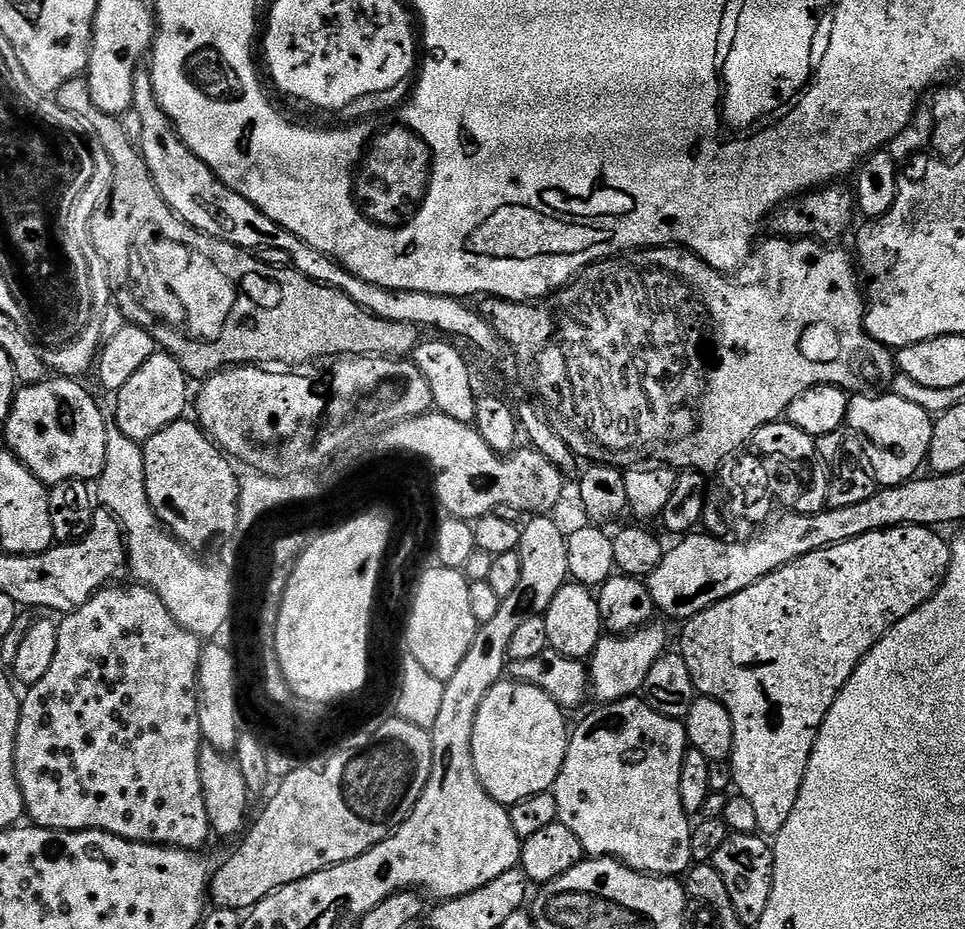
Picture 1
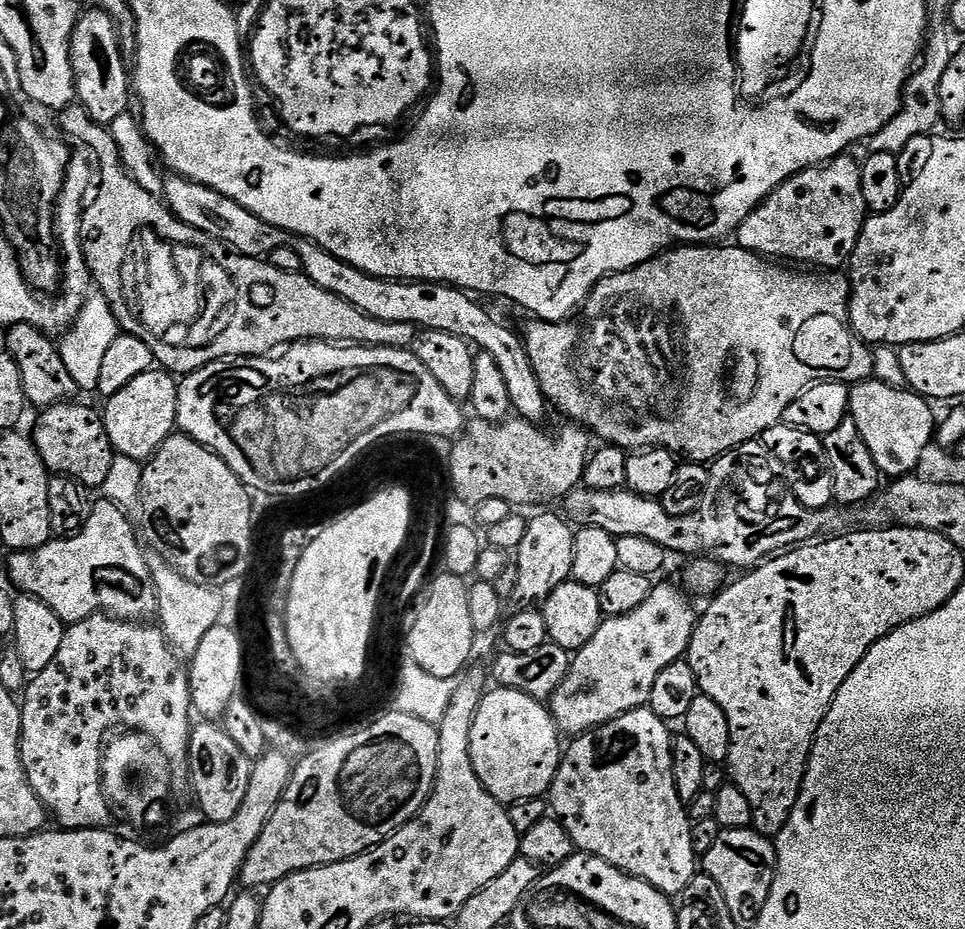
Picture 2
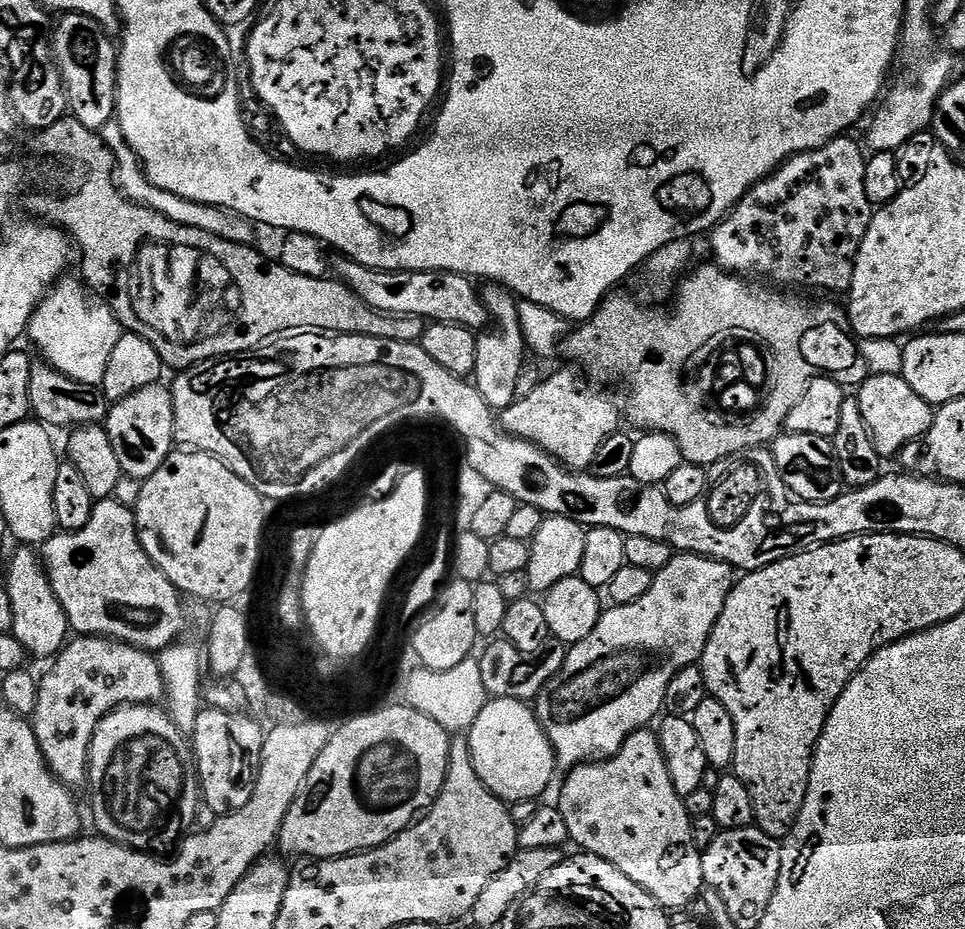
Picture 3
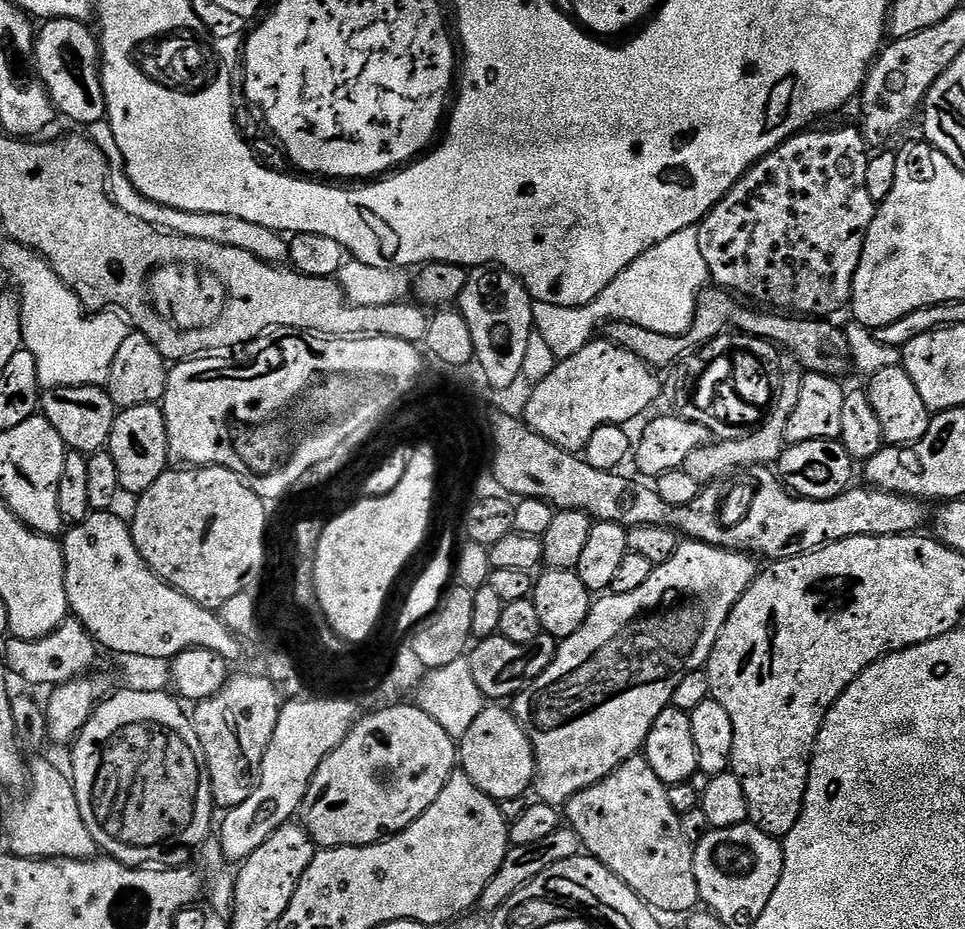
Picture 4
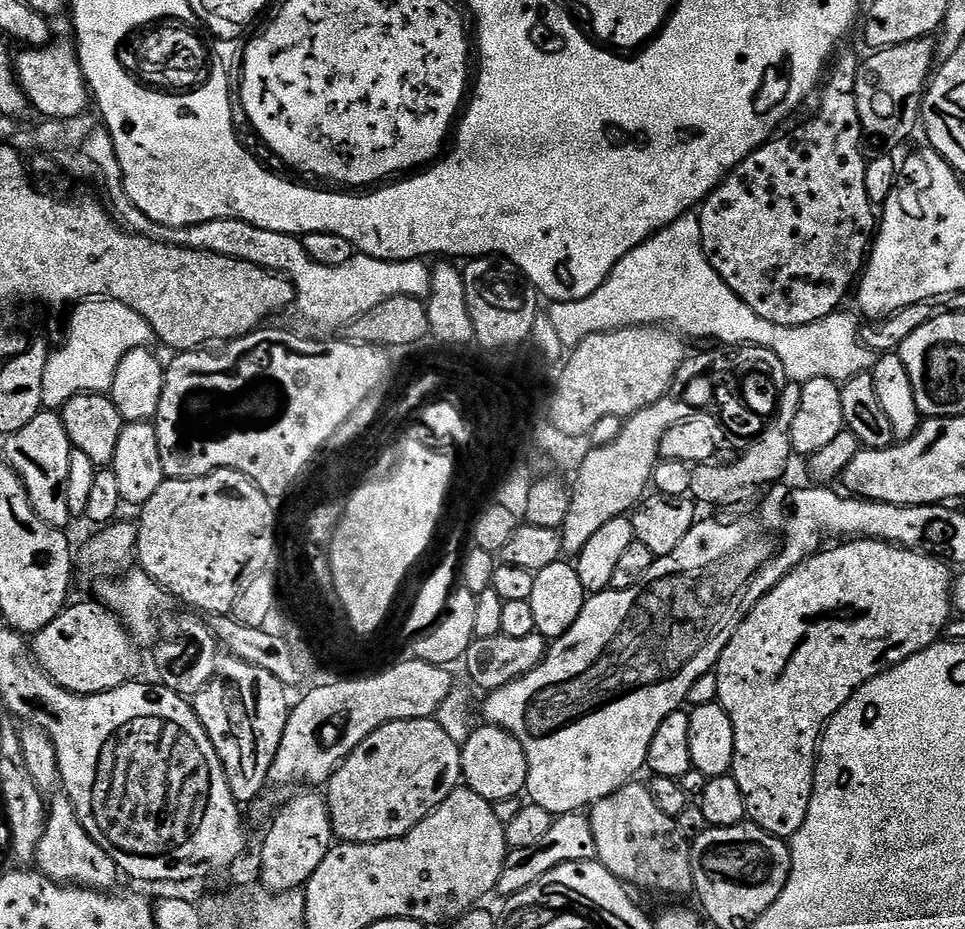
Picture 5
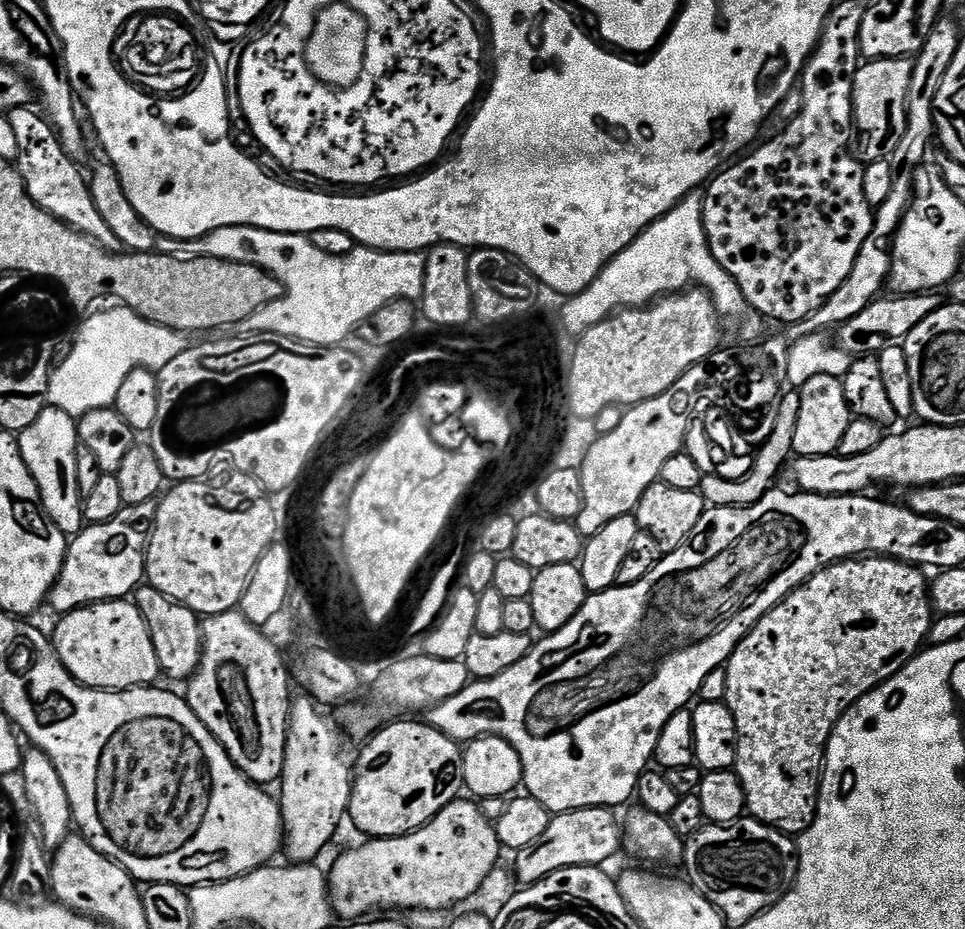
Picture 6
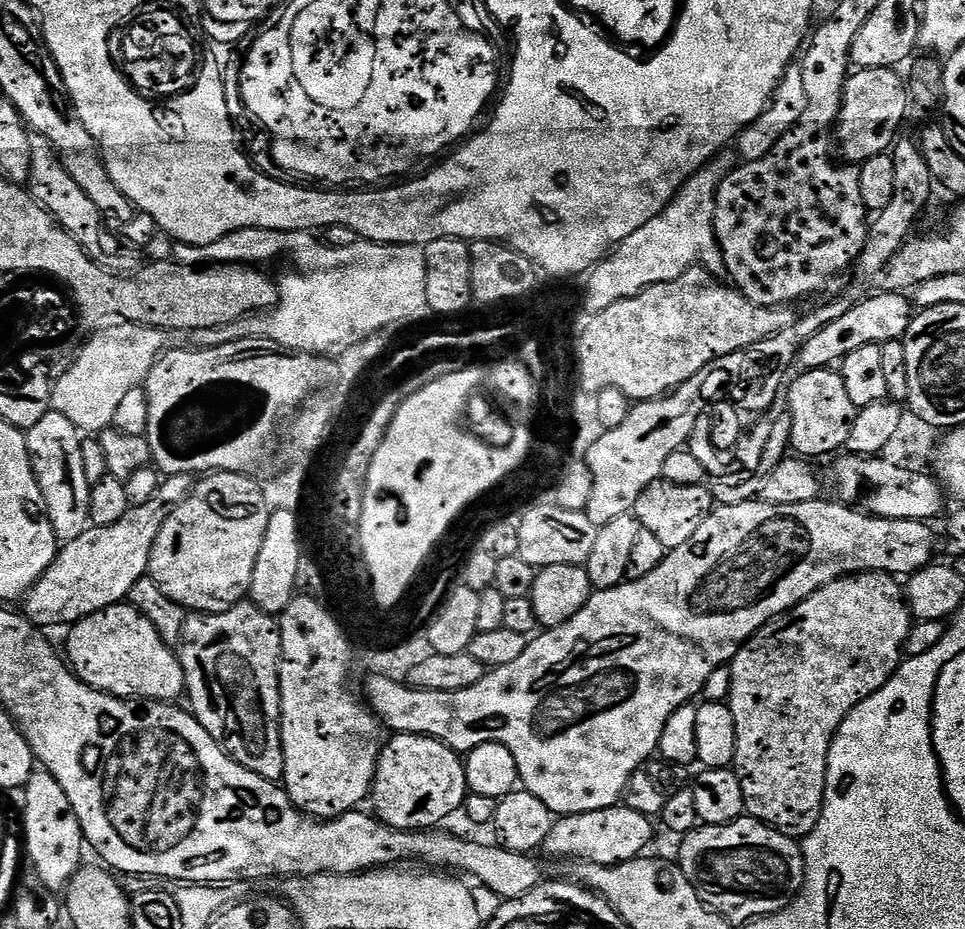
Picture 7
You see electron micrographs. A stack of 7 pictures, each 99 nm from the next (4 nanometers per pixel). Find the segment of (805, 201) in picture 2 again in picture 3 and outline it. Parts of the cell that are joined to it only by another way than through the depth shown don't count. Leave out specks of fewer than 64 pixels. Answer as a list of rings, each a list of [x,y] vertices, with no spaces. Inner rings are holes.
[[[842,135],[836,137],[836,139],[831,140],[826,146],[822,146],[821,148],[815,148],[814,150],[810,150],[809,152],[799,152],[796,156],[792,156],[789,160],[784,161],[783,164],[780,165],[776,171],[771,172],[765,180],[760,180],[756,183],[750,191],[743,196],[743,198],[733,206],[732,211],[728,213],[727,216],[724,217],[723,220],[720,221],[719,224],[716,225],[715,228],[712,229],[710,233],[710,239],[712,239],[712,252],[714,255],[715,263],[719,264],[721,268],[726,272],[731,272],[741,278],[753,278],[752,276],[765,276],[768,280],[773,280],[776,284],[781,284],[784,287],[784,290],[792,290],[788,288],[813,288],[816,292],[840,292],[840,294],[847,294],[848,291],[852,289],[852,279],[854,278],[854,262],[856,261],[856,255],[858,254],[858,250],[860,249],[860,243],[862,242],[862,238],[866,234],[866,230],[870,226],[870,222],[872,221],[872,214],[874,211],[874,206],[870,203],[870,201],[866,198],[866,166],[868,165],[868,161],[866,159],[866,152],[863,147],[859,148],[858,145],[855,144],[854,141],[848,140],[849,137],[847,135]]]

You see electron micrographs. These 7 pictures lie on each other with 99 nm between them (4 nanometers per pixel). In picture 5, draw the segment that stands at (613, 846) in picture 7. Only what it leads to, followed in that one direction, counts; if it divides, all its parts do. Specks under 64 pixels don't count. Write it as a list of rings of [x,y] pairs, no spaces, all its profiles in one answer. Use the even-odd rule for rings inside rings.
[[[568,812],[565,816],[553,819],[550,830],[539,842],[531,846],[509,848],[506,858],[502,862],[502,874],[498,874],[496,892],[507,898],[526,890],[526,886],[534,886],[542,874],[554,870],[559,864],[566,862],[582,862],[596,859],[596,843],[594,830],[590,826],[588,816],[580,812]]]

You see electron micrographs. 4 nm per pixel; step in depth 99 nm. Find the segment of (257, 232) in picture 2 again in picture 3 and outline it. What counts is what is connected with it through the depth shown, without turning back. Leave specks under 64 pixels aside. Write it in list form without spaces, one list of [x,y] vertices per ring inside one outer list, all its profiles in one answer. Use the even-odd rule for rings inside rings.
[[[343,254],[331,257],[330,268],[351,292],[358,294],[362,302],[390,316],[416,316],[425,322],[437,324],[461,324],[464,328],[484,330],[490,317],[481,293],[471,279],[453,272],[380,272],[377,268],[364,268]]]

